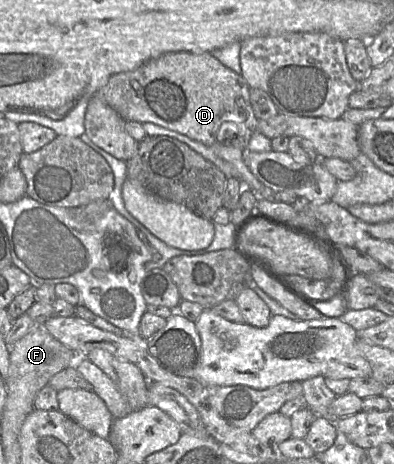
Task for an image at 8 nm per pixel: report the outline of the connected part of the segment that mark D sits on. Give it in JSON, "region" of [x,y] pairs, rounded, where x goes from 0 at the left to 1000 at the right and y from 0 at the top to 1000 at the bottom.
{"region":[[[457,110],[411,116],[343,151],[282,164],[246,205],[320,261],[391,265],[536,315],[604,291],[609,272],[627,269],[652,282],[655,256],[635,222],[632,192],[635,185],[612,159],[563,138],[533,112]]]}

